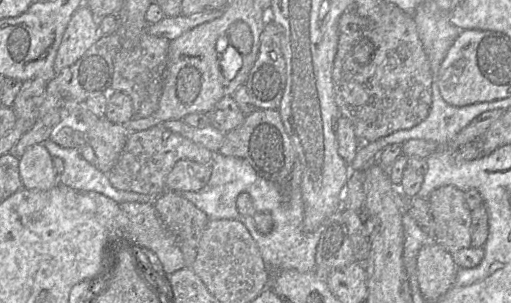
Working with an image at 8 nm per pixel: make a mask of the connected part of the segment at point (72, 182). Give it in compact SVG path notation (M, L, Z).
M51 140L40 144L48 150L52 157L59 157L63 160L64 171L60 176L60 184L69 188L77 191L95 191L118 204L140 202L154 205L161 196L117 190L111 185L107 175L87 162L76 148L63 148Z

